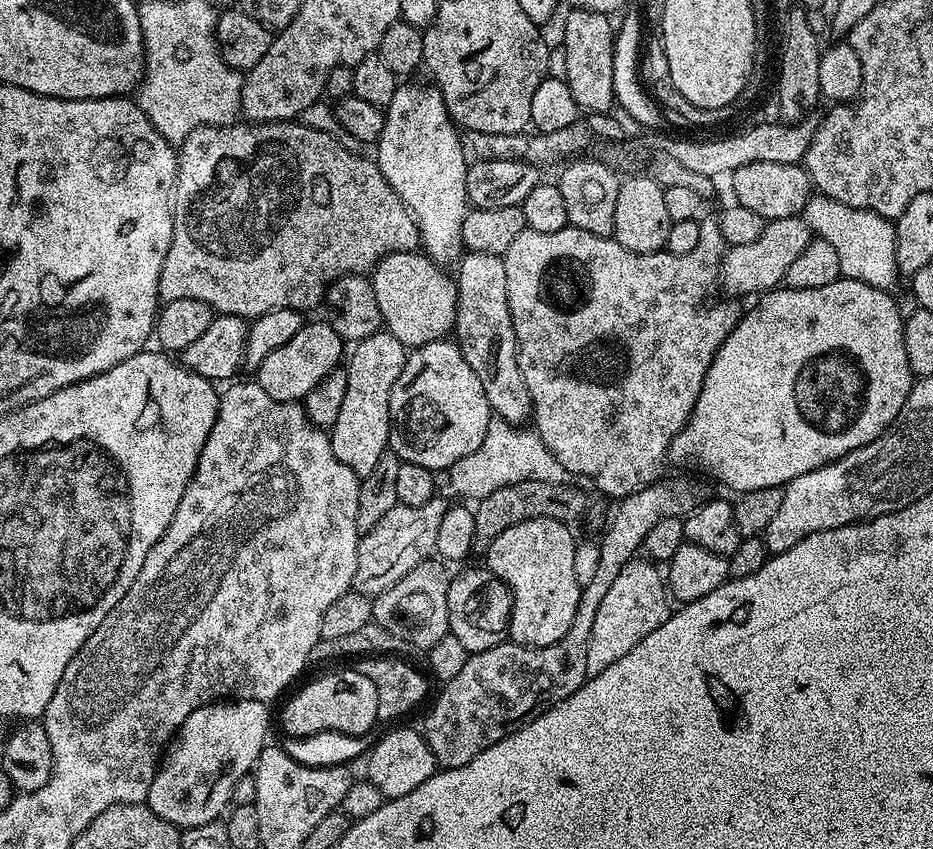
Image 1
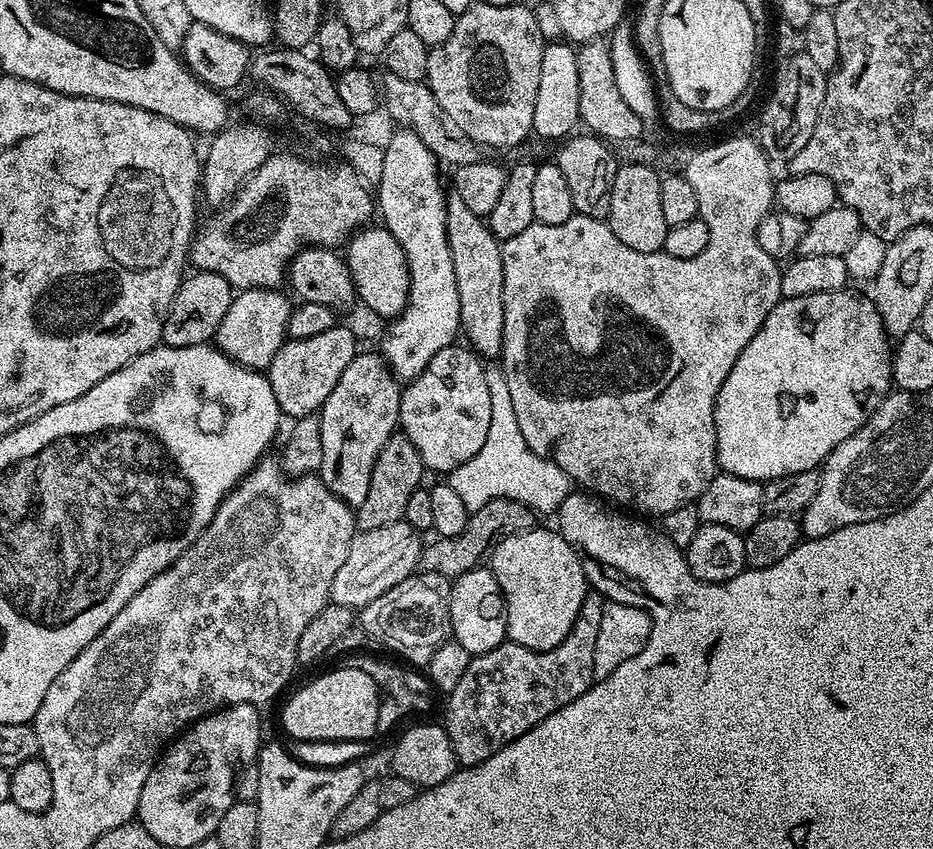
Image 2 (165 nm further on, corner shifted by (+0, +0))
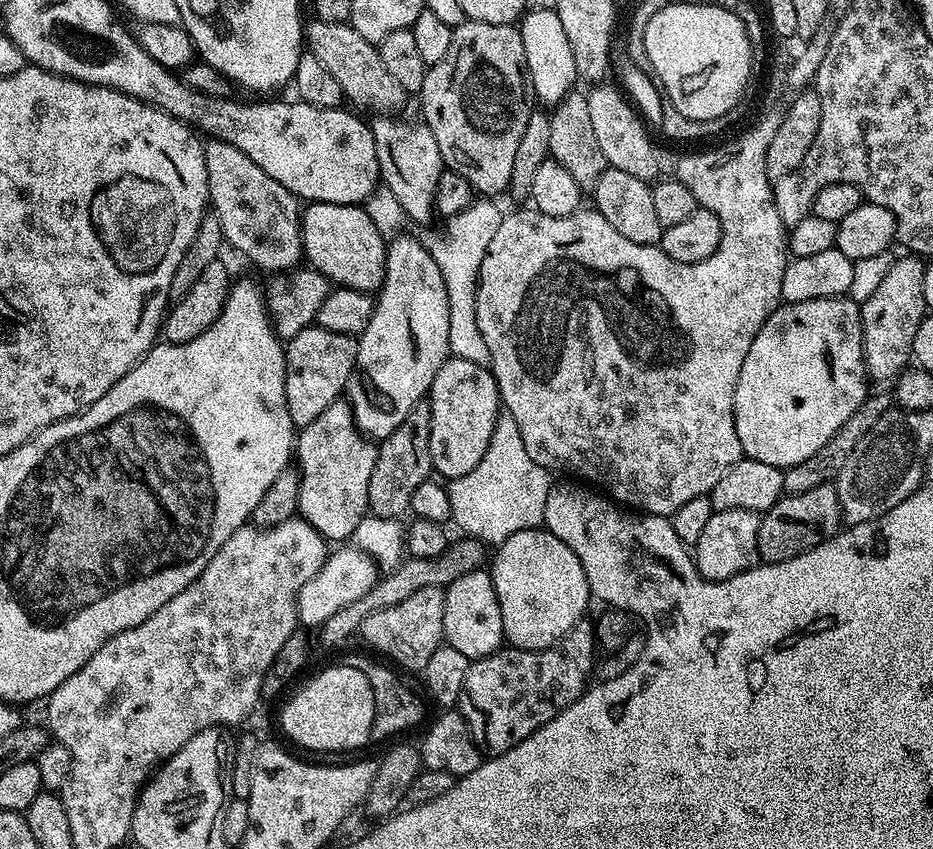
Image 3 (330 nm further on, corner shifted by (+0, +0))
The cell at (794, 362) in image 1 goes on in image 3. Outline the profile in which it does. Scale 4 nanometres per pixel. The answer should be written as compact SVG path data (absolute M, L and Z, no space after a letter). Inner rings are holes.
M831 296L830 298L818 298L810 302L794 302L793 304L781 303L774 314L758 330L753 344L750 346L750 354L746 354L746 362L742 362L742 374L738 374L738 386L734 390L734 426L738 430L738 442L742 446L744 456L749 460L758 462L770 462L770 466L778 466L785 469L794 466L798 462L806 462L813 454L818 454L830 438L846 421L850 414L862 406L862 402L870 394L869 381L866 379L864 370L864 343L862 342L862 322L860 321L860 304L842 296Z

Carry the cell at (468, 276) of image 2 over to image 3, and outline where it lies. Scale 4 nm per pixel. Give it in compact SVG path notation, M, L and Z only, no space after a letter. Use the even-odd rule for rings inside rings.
M380 114L375 117L376 121L371 121L370 127L372 129L372 133L374 134L374 150L378 154L378 166L380 167L380 179L382 181L383 187L388 187L388 192L390 195L396 199L396 204L401 208L402 211L405 212L406 215L409 216L410 219L413 220L416 224L428 224L431 220L434 220L434 209L436 203L434 202L434 194L438 190L438 178L442 173L444 173L444 159L442 158L442 154L438 150L438 142L434 142L434 134L430 134L430 126L426 123L421 122L419 119L416 120L400 120L404 118L397 118L392 114Z

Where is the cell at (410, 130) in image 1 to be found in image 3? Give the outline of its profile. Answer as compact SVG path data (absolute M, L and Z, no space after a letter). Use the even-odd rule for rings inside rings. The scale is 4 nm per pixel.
M396 236L392 240L391 237L387 241L386 247L388 253L384 263L384 282L380 285L378 295L372 305L370 322L366 322L366 330L362 330L356 340L356 369L353 370L352 377L348 379L346 389L346 399L352 406L352 416L355 418L357 426L360 427L365 436L376 442L385 440L390 434L394 434L394 430L398 430L402 418L406 418L406 414L410 414L410 410L414 410L414 406L419 400L427 397L430 386L434 382L434 374L438 374L438 370L442 370L444 363L450 359L448 350L448 343L450 342L450 306L448 305L446 282L442 278L442 270L438 270L438 264L434 262L434 258L429 254L423 239L417 238L415 240L412 236Z

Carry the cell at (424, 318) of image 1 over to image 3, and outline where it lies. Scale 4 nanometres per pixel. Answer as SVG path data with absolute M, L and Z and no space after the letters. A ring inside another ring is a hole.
M309 203L299 218L300 242L304 247L303 259L333 285L372 294L384 282L384 263L388 249L386 236L380 233L379 226L372 221L372 216L366 209L359 204Z

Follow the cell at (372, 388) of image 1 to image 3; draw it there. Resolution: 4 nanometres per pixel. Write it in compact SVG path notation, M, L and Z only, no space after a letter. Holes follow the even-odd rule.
M344 398L326 406L314 422L299 429L294 440L294 464L300 473L298 516L325 541L344 542L347 536L355 537L362 518L369 515L368 491L376 449L377 445L357 426L352 406Z

